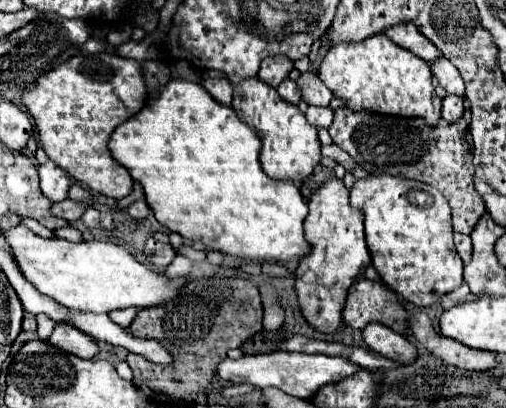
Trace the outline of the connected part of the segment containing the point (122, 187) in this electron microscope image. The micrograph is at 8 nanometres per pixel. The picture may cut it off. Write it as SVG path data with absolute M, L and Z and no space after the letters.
M99 53L99 55L75 55L67 59L63 65L43 73L37 83L29 85L23 93L23 105L33 115L37 129L39 129L39 141L43 143L43 149L47 157L61 169L65 169L75 181L85 183L91 191L101 193L105 197L123 199L133 191L133 177L129 171L119 165L111 153L109 153L109 137L115 131L117 125L121 125L125 119L135 115L143 109L147 99L147 85L143 79L141 61L135 59L123 59L115 53Z

